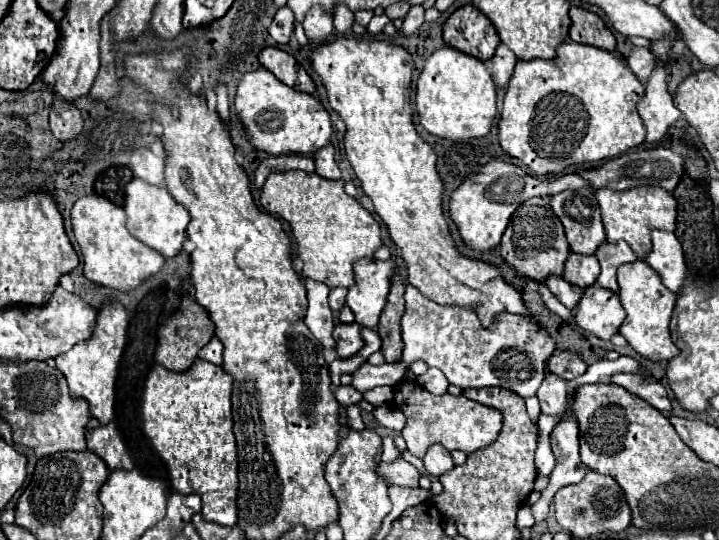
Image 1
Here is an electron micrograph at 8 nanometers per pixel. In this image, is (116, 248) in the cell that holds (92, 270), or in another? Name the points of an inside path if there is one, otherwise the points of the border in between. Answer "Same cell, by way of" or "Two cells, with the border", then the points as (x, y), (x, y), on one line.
Same cell, by way of (109, 260)

